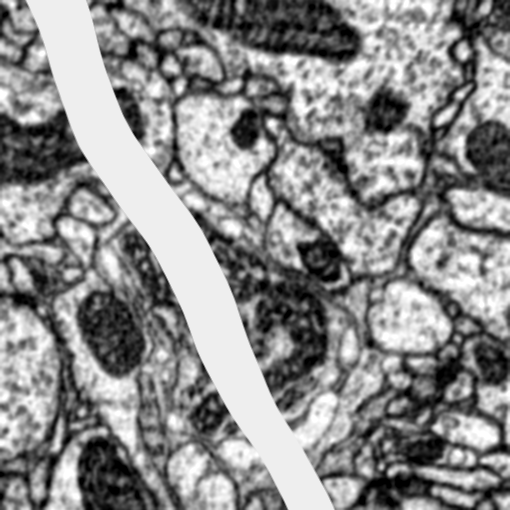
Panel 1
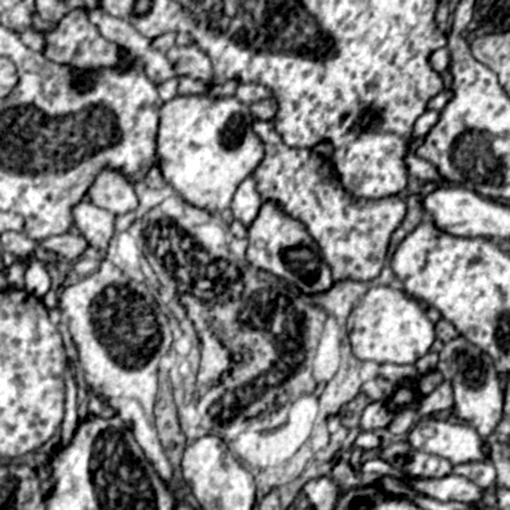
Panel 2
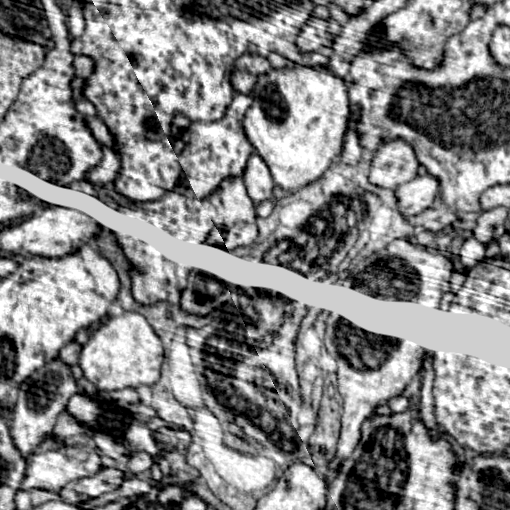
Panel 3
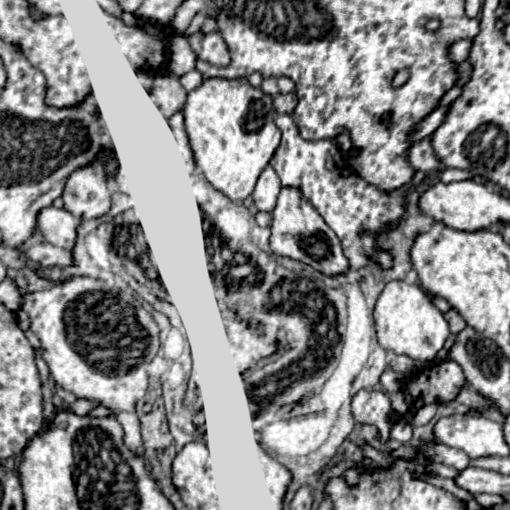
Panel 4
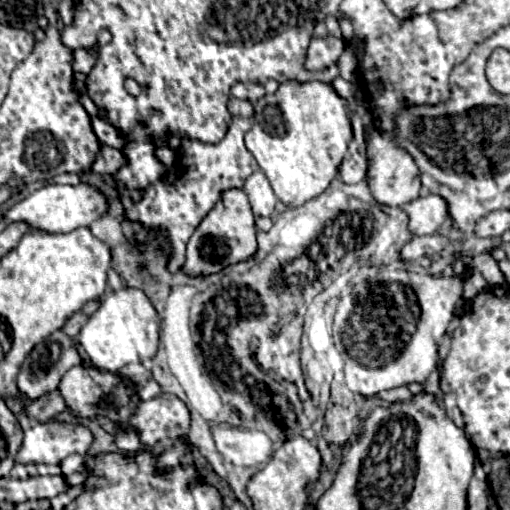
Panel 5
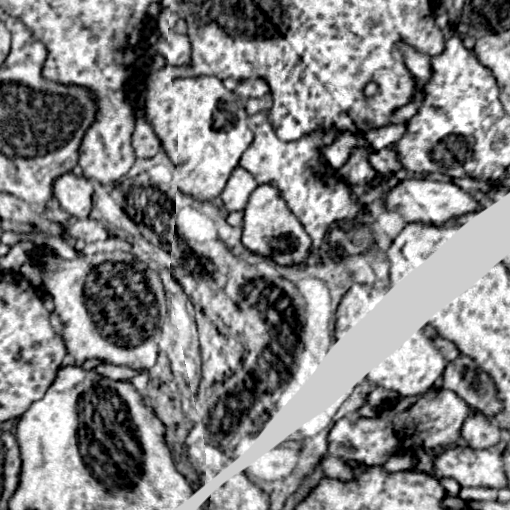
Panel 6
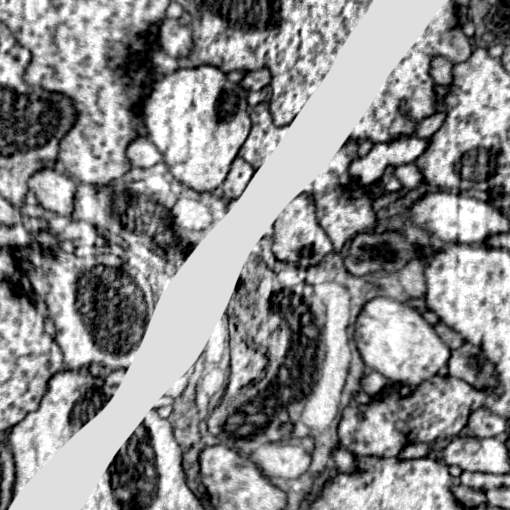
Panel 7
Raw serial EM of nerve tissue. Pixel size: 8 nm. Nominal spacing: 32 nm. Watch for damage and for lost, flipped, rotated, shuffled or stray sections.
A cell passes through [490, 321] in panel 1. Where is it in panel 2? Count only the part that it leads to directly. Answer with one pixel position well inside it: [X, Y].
[475, 285]

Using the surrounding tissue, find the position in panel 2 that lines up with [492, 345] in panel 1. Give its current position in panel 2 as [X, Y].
[474, 353]

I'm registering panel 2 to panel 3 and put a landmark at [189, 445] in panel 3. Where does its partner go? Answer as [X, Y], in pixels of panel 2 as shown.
[323, 424]

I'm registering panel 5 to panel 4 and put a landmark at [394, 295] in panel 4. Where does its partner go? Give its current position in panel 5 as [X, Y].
[135, 302]

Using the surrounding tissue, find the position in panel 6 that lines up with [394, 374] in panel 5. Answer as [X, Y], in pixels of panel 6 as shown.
[106, 354]

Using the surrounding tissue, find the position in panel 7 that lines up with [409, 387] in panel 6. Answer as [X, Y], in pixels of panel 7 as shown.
[412, 375]

